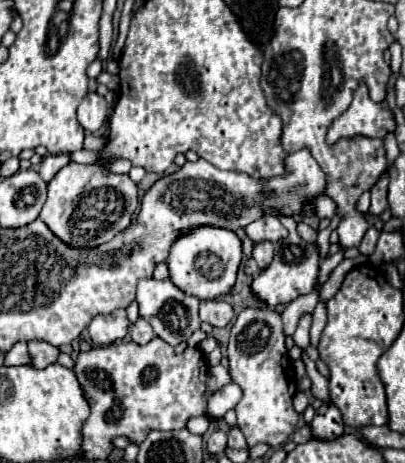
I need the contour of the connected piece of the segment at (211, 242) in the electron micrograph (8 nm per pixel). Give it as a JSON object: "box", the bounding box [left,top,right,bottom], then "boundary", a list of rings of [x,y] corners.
{"box":[167,226,241,300],"boundary":[[[203,226],[199,230],[191,230],[175,240],[171,246],[171,254],[167,258],[171,282],[199,300],[215,300],[231,292],[237,280],[237,270],[241,264],[241,240],[231,230],[219,230]]]}

